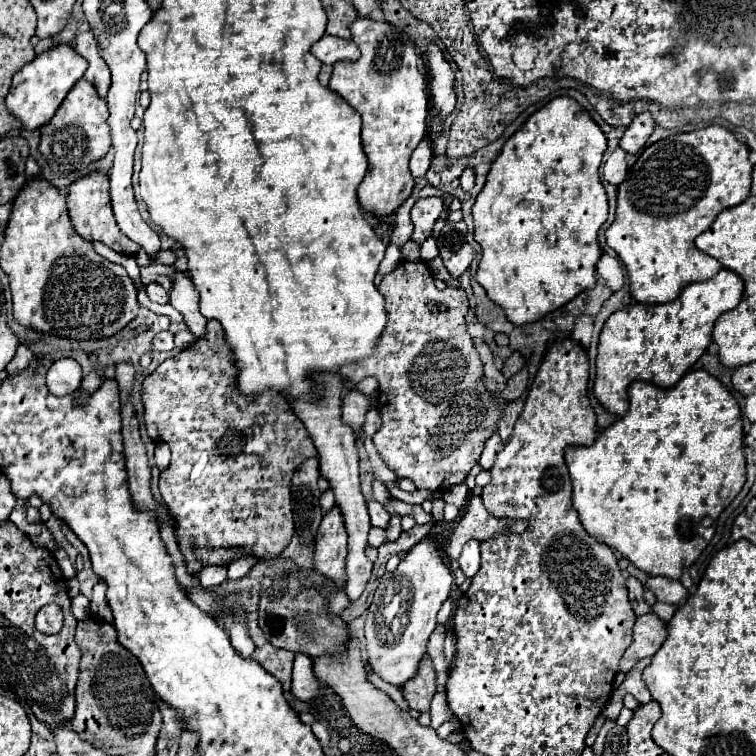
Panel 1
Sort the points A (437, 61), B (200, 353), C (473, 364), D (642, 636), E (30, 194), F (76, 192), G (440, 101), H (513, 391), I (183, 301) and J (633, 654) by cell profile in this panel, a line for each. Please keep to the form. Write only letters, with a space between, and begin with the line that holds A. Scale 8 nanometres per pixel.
A G
B
C H
D J
E
F
I

